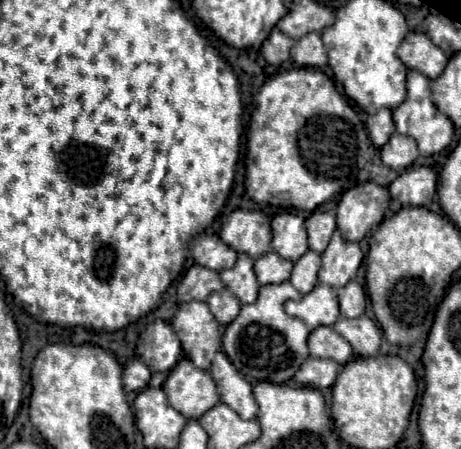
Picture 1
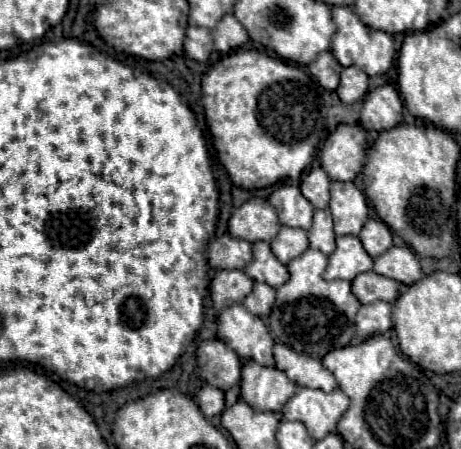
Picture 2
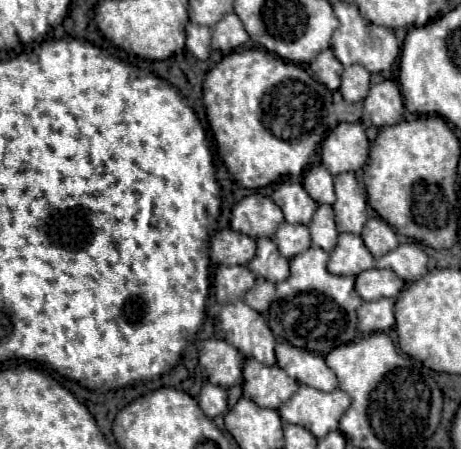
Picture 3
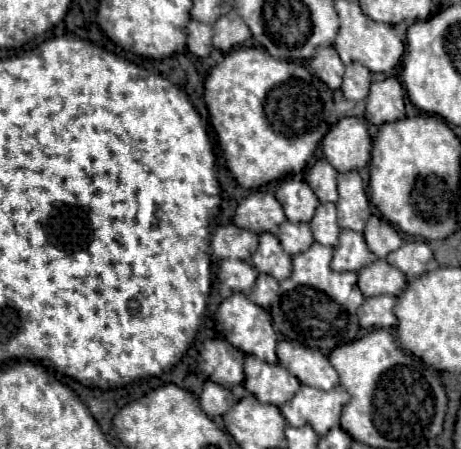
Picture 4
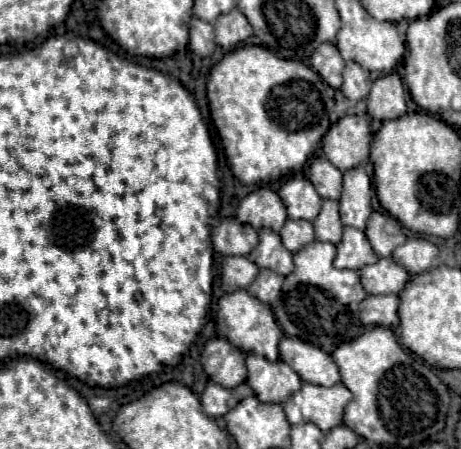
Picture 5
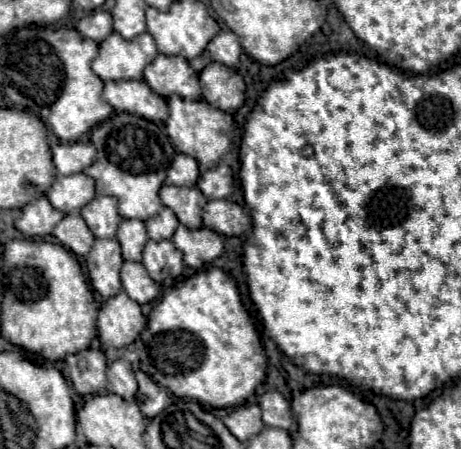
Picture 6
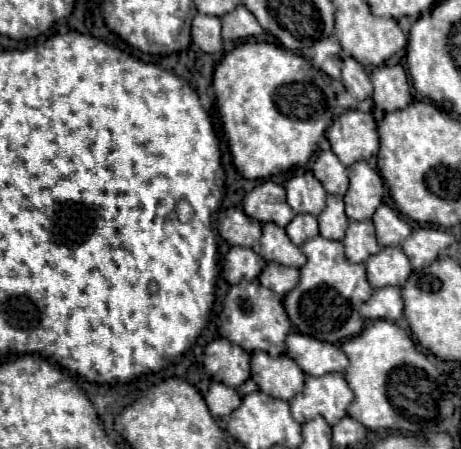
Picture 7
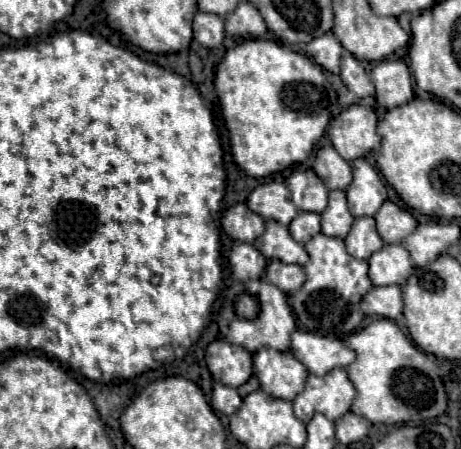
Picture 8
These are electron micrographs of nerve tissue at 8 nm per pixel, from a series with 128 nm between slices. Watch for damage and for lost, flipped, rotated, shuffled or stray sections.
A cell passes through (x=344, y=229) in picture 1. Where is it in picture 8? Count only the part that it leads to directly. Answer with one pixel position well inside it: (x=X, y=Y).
(x=355, y=134)

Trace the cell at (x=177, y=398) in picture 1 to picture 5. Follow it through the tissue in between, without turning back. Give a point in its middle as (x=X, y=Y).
(x=274, y=382)

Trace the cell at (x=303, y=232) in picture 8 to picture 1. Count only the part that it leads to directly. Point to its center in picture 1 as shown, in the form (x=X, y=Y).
(x=272, y=269)

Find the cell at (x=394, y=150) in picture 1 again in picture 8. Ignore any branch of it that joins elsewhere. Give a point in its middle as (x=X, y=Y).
(x=353, y=74)

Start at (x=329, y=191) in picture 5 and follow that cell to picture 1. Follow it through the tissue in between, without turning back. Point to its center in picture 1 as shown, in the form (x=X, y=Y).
(x=321, y=226)

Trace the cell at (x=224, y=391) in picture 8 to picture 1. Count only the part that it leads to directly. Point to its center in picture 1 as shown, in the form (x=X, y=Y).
(x=136, y=376)

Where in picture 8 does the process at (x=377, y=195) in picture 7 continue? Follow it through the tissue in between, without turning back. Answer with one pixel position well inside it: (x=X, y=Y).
(x=367, y=194)

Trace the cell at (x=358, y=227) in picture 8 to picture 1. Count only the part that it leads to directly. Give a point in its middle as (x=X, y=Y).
(x=321, y=308)

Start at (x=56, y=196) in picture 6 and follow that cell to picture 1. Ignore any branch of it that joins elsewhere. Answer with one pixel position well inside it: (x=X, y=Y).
(x=324, y=343)

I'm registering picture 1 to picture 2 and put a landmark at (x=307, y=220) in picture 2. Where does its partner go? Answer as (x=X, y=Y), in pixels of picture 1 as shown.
(x=302, y=253)

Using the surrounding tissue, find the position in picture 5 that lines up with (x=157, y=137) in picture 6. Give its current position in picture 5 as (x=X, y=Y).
(x=295, y=319)

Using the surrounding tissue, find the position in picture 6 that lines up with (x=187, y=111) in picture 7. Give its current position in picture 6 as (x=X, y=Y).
(x=285, y=333)

